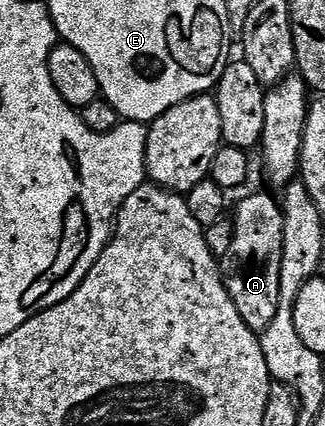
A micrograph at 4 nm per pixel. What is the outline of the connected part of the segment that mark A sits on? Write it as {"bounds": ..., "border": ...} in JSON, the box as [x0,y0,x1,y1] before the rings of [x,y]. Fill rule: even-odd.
{"bounds":[220,195,283,333],"border":[[[249,195],[231,215],[233,240],[231,249],[220,260],[225,288],[239,309],[239,317],[252,331],[264,333],[279,313],[279,269],[283,265],[283,221],[280,202],[269,195]]]}

